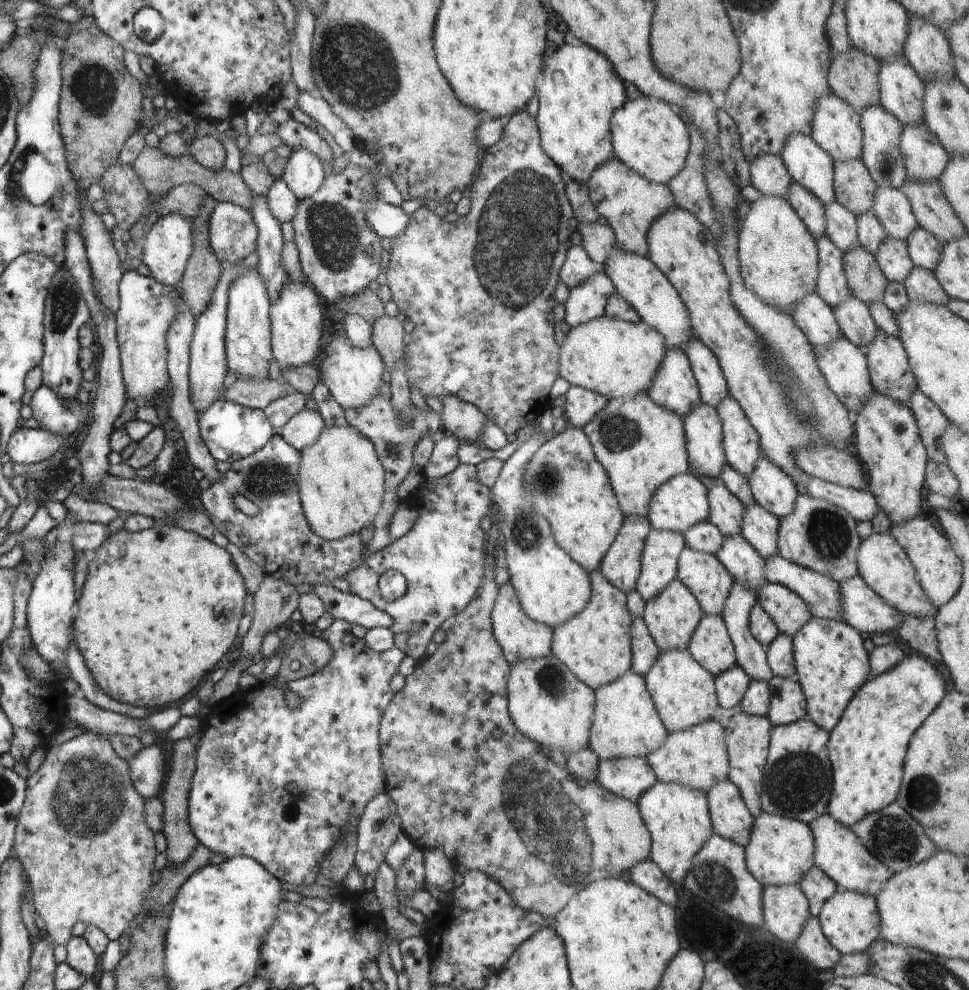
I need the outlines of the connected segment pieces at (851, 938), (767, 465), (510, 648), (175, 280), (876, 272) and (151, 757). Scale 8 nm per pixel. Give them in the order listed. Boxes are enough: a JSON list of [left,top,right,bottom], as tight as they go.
[[818,891,881,954],[747,451,799,517],[491,580,553,666],[141,214,193,287],[843,245,888,305],[127,747,167,799]]

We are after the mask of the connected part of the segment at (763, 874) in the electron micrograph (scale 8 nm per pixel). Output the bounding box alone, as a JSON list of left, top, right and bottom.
[745,812,815,886]

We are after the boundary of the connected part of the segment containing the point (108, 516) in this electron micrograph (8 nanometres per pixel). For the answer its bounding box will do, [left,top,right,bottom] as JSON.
[62,492,124,526]

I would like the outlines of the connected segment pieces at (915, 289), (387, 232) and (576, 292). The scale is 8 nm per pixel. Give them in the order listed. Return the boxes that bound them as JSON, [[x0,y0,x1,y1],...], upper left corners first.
[[903,265,949,305],[366,200,410,239],[564,268,615,328]]

